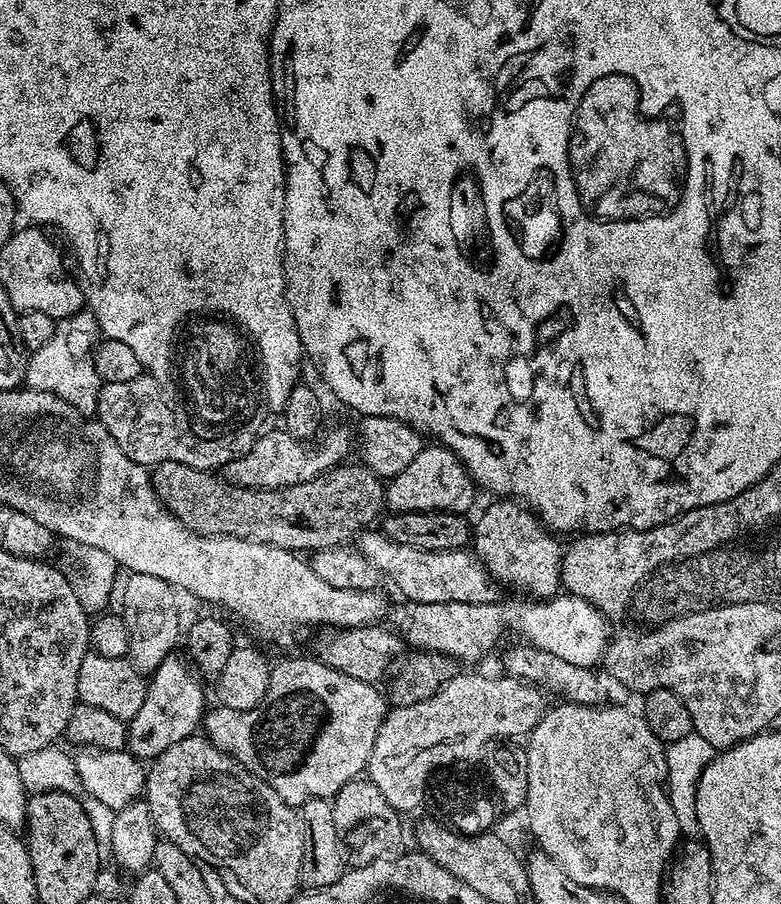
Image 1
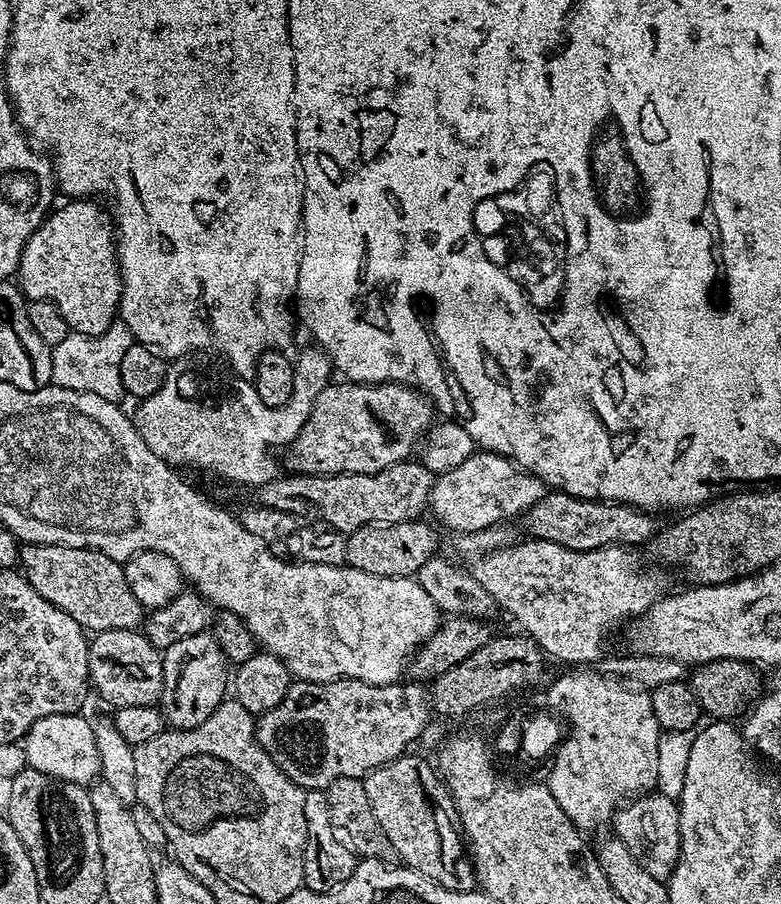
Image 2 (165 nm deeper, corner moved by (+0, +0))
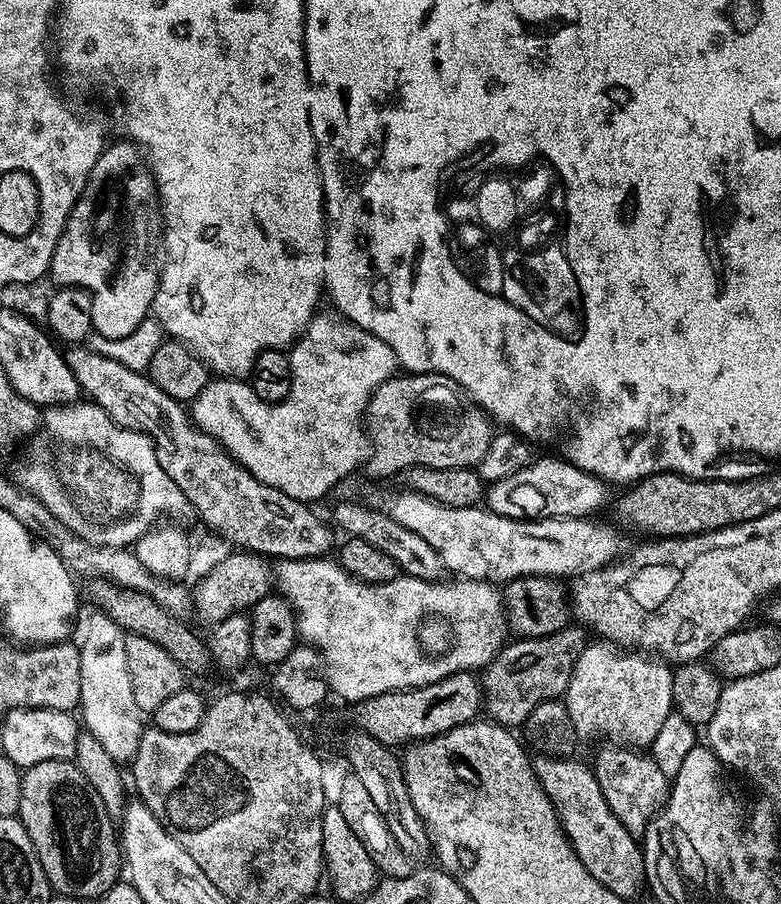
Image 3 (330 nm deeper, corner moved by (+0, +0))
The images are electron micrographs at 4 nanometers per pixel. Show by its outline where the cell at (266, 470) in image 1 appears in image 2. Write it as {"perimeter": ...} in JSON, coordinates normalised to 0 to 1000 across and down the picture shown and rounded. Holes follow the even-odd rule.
{"perimeter":[[[423,423],[399,447],[388,475],[371,492],[370,519],[398,527],[479,524],[521,510],[556,467],[552,442],[522,426],[433,423]]]}

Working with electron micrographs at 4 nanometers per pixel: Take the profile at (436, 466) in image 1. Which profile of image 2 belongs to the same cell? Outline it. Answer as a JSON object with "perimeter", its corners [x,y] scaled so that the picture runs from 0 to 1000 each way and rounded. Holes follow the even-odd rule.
{"perimeter":[[[612,498],[597,507],[592,515],[562,523],[554,530],[551,566],[588,591],[603,591],[617,588],[621,584],[634,584],[641,576],[650,577],[654,571],[670,572],[679,560],[684,560],[698,548],[699,537],[686,527],[680,527],[647,504]]]}

